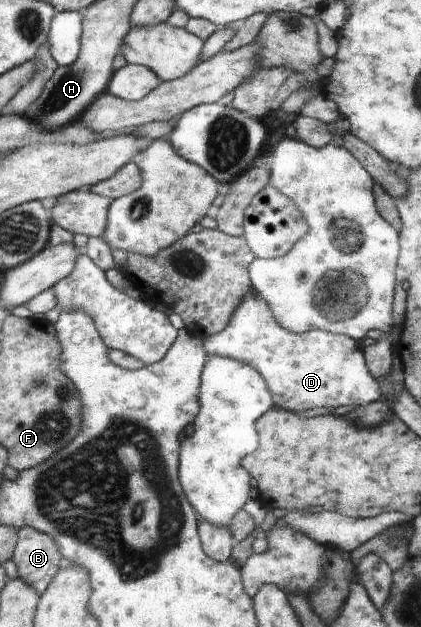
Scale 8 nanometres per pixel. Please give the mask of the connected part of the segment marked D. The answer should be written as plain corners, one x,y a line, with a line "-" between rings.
250,290
231,323
221,333
203,341
207,357
224,355
251,362
263,375
275,406
285,411
335,409
336,407
369,406
382,401
378,379
369,370
365,350
358,340
325,330
302,334
290,332
278,323
263,296

